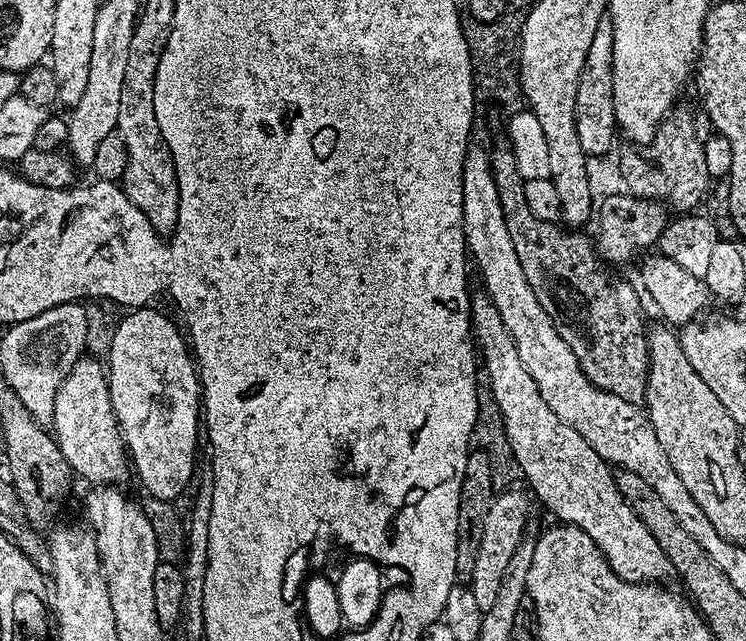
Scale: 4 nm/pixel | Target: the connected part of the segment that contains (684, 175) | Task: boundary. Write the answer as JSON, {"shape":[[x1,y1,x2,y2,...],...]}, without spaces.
{"shape":[[681,110,673,111,665,117,656,136,650,143,641,145,639,148,629,148,618,160,618,170,628,186,627,191,642,199,666,200,670,198,672,207,678,212,690,212,698,208,698,204,707,197,712,179,708,174,705,161,705,144,703,135,700,136,692,115]]}

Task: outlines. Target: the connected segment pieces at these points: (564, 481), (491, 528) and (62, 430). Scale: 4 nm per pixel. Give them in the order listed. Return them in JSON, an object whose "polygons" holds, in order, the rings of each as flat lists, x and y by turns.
{"polygons":[[[487,294,473,295,470,300,472,309,472,330,475,343,478,345,479,355,482,357,482,368,488,371,488,384,492,387,492,400,496,403,496,408,500,411,500,416,504,419,504,436,508,439,508,444,512,447,512,456,516,459,516,464,520,467,522,475,528,479,527,487,531,495,536,496,553,512,557,521,565,524,573,524,575,528,586,530,590,538,598,546,598,550,608,560,608,565,622,578,631,584,655,584,664,582,667,576,673,575,672,563,662,554,662,546,654,542,654,534,642,526,642,518,630,510,630,506,618,494,616,477,608,461,596,453,594,446,574,430,574,426,566,426,554,410,546,404,546,398,538,390,538,382,526,374,526,366,522,366,522,358,518,358,518,350,498,314,498,310,492,305,492,300]],[[527,491,524,492,493,495,490,514,486,514,486,527,482,530,482,542,478,546,478,559,474,562,474,574,470,581,475,600,483,613,494,606,494,601,498,599,498,590,502,586,502,578,506,578,506,570,510,567,510,558,514,558,514,550,518,550,518,546,526,539,524,527,528,524,530,496]],[[90,357,80,358,55,392,52,433,73,473,91,485,117,485,130,474,123,429,110,402,105,367]]]}

